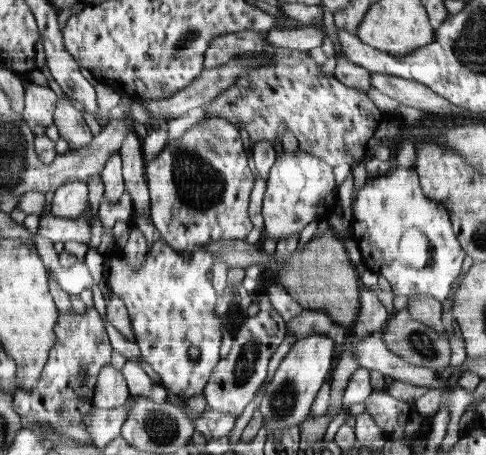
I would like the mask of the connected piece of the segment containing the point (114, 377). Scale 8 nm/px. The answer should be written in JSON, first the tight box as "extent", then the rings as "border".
{"extent":[93,364,129,409],"border":[[[111,364],[99,370],[93,392],[93,404],[96,407],[111,409],[125,405],[129,394],[126,378],[120,370]]]}

